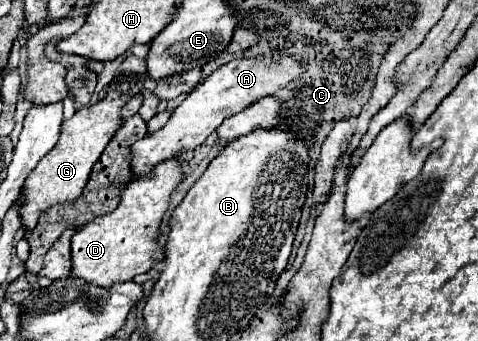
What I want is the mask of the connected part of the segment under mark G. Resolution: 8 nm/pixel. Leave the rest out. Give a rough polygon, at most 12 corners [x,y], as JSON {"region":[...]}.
{"region":[[127,57],[109,93],[63,121],[57,145],[21,191],[33,229],[81,197],[93,165],[145,89],[145,59]]}

